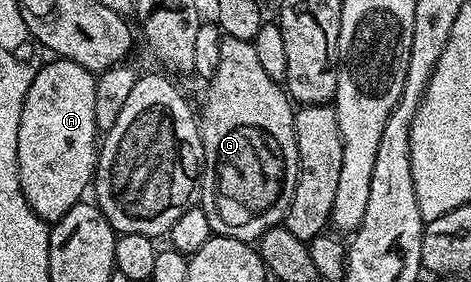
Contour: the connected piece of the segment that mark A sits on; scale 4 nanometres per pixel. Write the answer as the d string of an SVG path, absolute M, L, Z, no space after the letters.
M56 58L53 61L53 64L48 64L45 68L40 68L37 72L34 72L32 81L30 82L30 90L24 95L24 105L22 106L20 125L18 126L18 170L20 171L22 194L26 198L26 202L34 210L34 214L38 214L38 218L42 218L46 222L61 220L75 204L79 204L85 199L84 191L87 188L89 191L90 185L93 183L96 175L96 157L98 155L98 131L95 124L94 110L97 77L90 70L78 66L78 62L74 62L73 60Z

